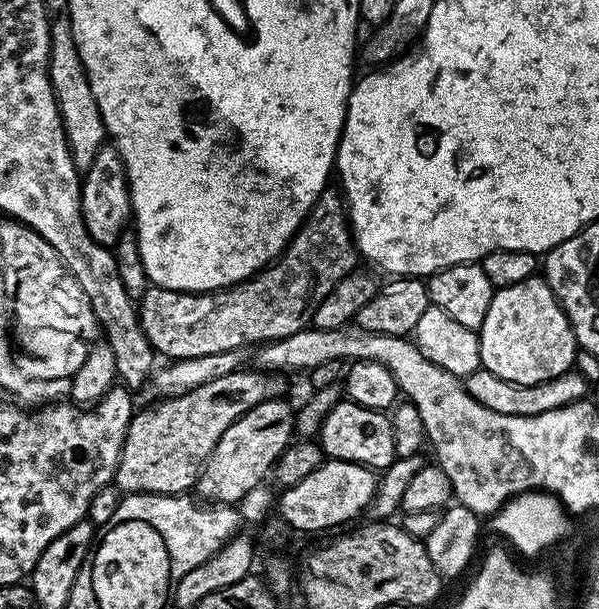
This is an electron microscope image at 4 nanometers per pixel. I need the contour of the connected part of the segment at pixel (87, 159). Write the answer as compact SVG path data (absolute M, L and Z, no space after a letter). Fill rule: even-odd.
M67 16L53 17L52 39L50 40L50 60L48 76L52 79L52 87L56 93L56 103L64 121L64 131L68 137L68 145L72 147L72 159L77 170L83 172L94 164L94 156L98 156L100 147L105 145L106 131L104 121L98 112L98 104L94 100L94 92L90 88L90 80L84 71L82 60L78 56L78 48L72 35L72 21Z

